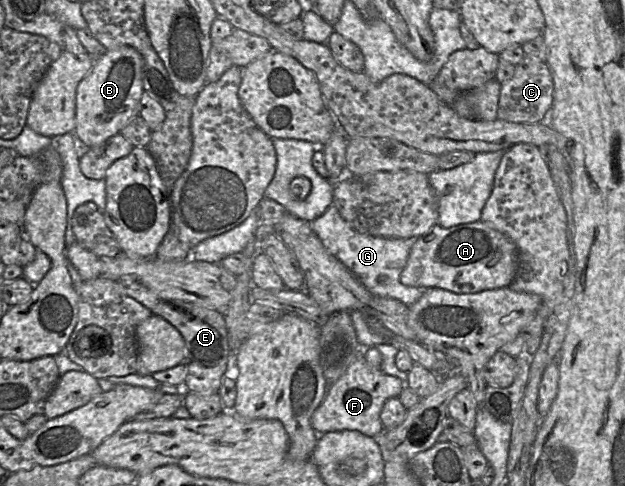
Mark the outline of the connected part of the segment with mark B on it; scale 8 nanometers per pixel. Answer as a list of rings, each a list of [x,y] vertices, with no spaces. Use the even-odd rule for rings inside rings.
[[[123,45],[95,59],[91,71],[76,89],[76,126],[73,134],[93,148],[118,133],[135,117],[139,116],[141,97],[144,93],[144,59],[133,47]]]

